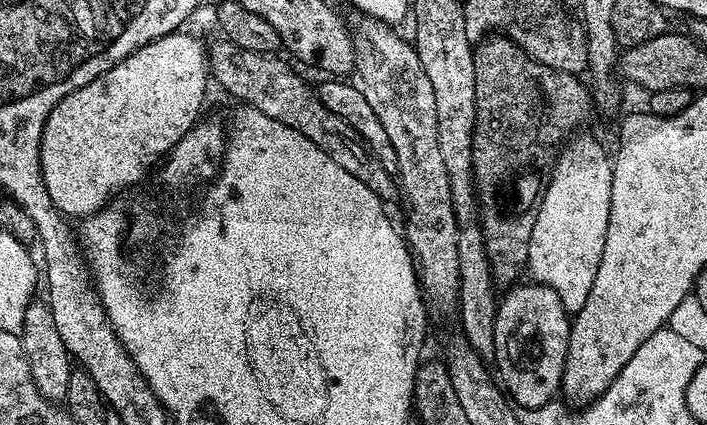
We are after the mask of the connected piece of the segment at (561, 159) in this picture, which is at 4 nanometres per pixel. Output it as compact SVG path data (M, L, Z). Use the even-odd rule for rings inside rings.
M584 134L573 135L571 137L571 139L569 139L567 141L567 143L565 143L563 145L563 147L561 147L561 149L560 149L560 151L559 151L559 153L556 157L556 165L554 165L552 167L552 180L550 181L550 183L548 183L548 191L545 192L545 194L544 194L544 201L542 202L542 206L538 210L538 218L534 222L534 234L530 234L530 254L528 255L528 266L527 266L527 271L529 273L532 272L531 279L533 281L535 281L535 283L544 284L550 290L554 290L554 294L560 295L560 301L562 302L562 306L565 308L565 310L575 310L577 308L580 308L581 306L584 305L584 301L586 300L588 295L590 295L590 286L594 286L594 274L598 274L598 262L602 262L602 250L606 246L606 226L610 222L610 190L612 189L612 174L613 174L612 162L613 162L613 157L610 155L609 149L608 149L608 152L607 152L607 150L604 149L603 146L600 145L599 142L596 141L594 137L592 137L592 136L580 136L580 135L584 135Z

